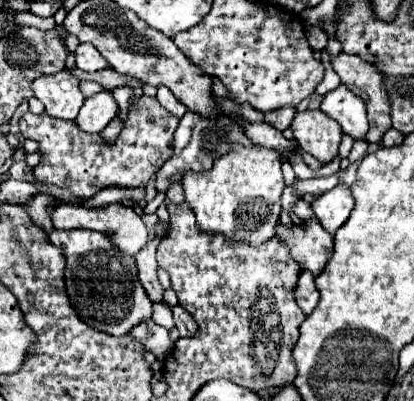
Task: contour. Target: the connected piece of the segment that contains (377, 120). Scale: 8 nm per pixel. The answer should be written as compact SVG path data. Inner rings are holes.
M340 53L332 61L340 81L350 87L352 93L362 97L368 109L368 143L380 143L382 135L392 127L390 123L390 99L384 89L384 77L374 63L368 63L356 55Z

